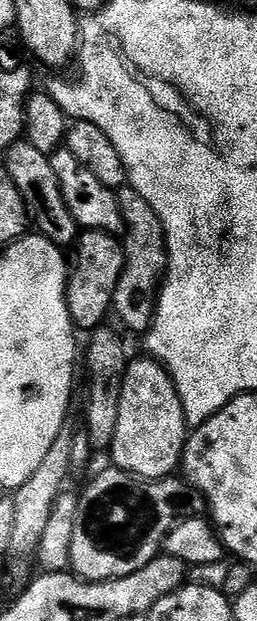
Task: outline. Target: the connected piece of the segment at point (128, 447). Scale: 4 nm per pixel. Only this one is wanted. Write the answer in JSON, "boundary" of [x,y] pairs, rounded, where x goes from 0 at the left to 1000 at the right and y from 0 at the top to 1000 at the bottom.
{"boundary":[[[556,578],[494,581],[455,692],[428,720],[432,746],[553,773],[634,773],[665,768],[681,754],[689,758],[704,752],[739,684],[724,680],[693,628],[654,597],[611,580]]]}

